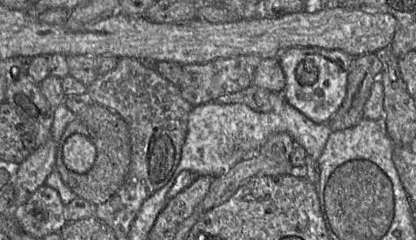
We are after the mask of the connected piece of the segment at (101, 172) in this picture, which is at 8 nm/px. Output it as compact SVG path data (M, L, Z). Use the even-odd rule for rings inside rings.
M92 103L66 126L57 147L56 170L64 183L78 196L95 205L104 203L124 184L131 162L130 133L126 121L115 111L97 103ZM73 134L81 134L89 138L96 146L96 160L86 173L69 170L62 157L63 142Z

